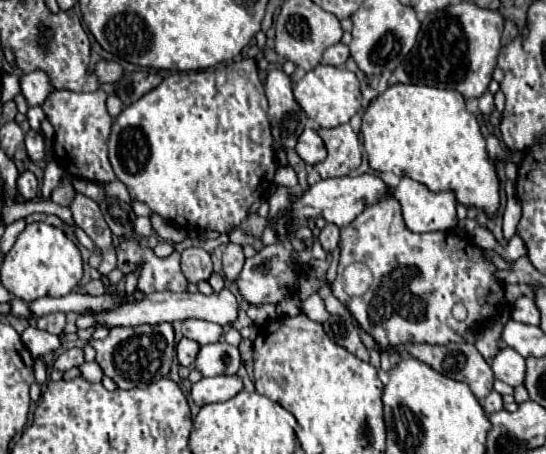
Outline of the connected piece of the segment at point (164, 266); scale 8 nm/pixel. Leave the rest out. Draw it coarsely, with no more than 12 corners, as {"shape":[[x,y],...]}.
{"shape":[[125,237],[115,251],[123,275],[139,271],[137,291],[187,291],[177,251],[159,259]]}

